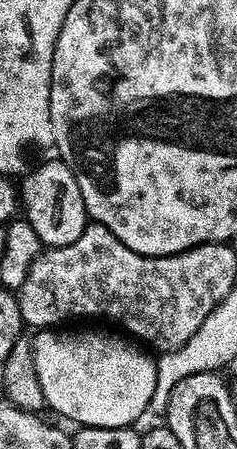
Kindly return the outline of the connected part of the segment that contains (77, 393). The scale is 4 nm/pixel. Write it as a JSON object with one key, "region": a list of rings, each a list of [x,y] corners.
{"region":[[[43,330],[34,337],[37,378],[41,378],[41,390],[45,390],[47,408],[57,415],[72,420],[75,426],[84,428],[130,428],[151,411],[153,394],[157,394],[158,363],[126,344],[126,339],[106,336],[103,332],[63,332],[67,330]]]}

